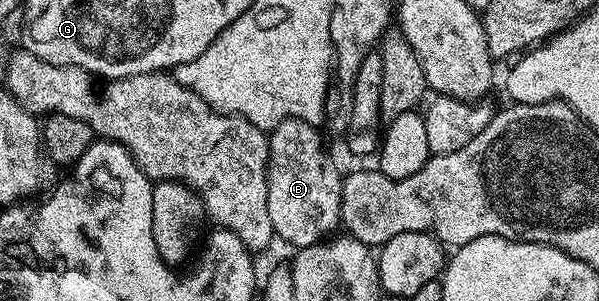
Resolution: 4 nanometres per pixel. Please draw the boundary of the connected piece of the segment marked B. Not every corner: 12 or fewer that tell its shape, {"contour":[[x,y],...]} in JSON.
{"contour":[[316,124],[269,138],[267,211],[294,250],[341,222],[343,173]]}

